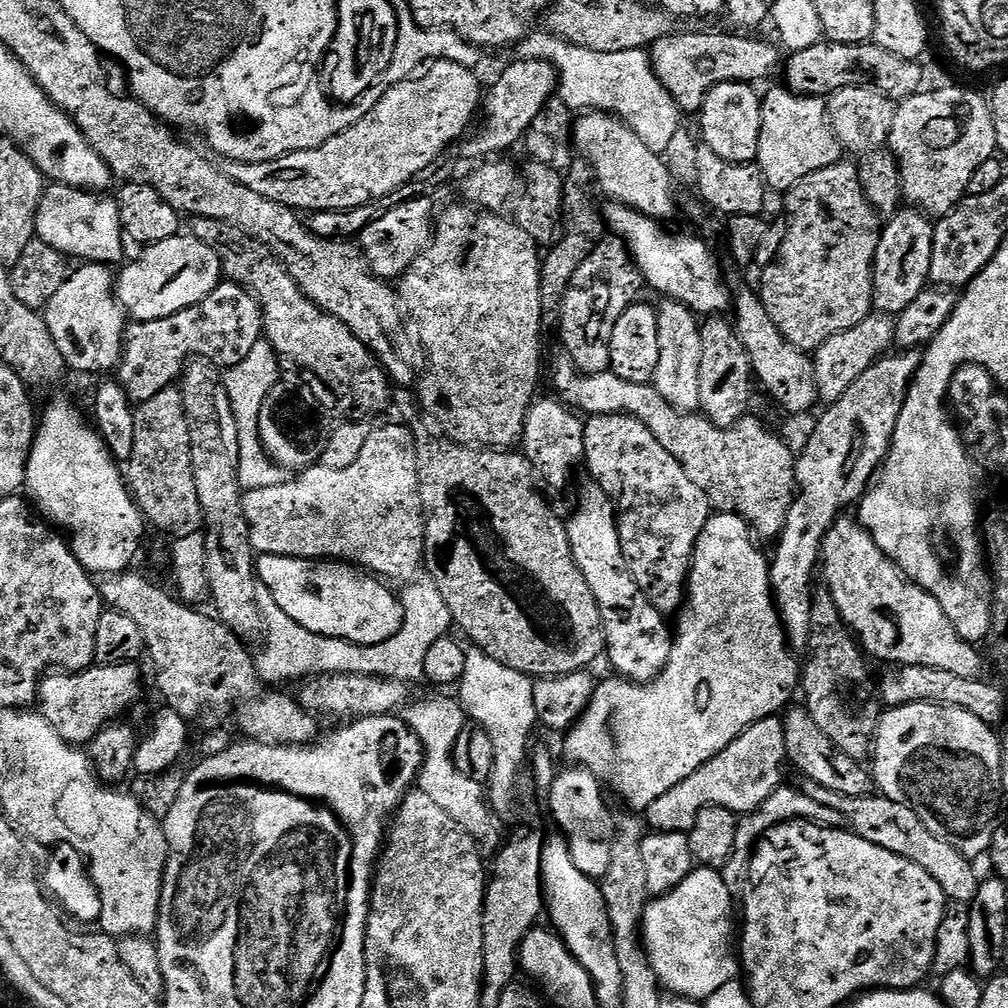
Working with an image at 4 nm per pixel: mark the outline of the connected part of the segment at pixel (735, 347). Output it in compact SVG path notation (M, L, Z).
M723 315L709 316L700 325L702 338L702 366L698 366L699 411L714 426L729 428L749 415L754 377L750 358L738 338L735 327L724 321Z

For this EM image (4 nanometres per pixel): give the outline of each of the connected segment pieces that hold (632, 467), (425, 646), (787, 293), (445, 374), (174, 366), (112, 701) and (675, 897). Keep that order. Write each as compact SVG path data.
M588 416L584 420L583 463L588 464L587 475L595 480L598 486L602 486L604 493L616 505L622 558L626 558L626 566L634 582L638 582L648 601L659 612L675 613L686 596L688 571L692 569L692 555L696 543L706 522L714 514L707 494L702 490L702 486L686 478L686 470L682 470L674 454L670 454L670 450L666 450L666 446L662 446L662 442L654 438L654 434L650 434L650 430L637 416Z
M417 579L405 588L408 589L398 596L403 620L397 631L381 644L352 644L348 640L314 634L306 630L306 626L298 626L294 618L282 614L276 604L265 603L262 608L266 617L266 627L262 632L264 649L254 656L257 676L268 686L280 686L287 680L300 682L307 677L326 676L330 672L385 676L387 680L405 682L423 681L426 654L434 642L449 635L448 628L453 627L452 615L446 606L446 598L442 598L438 586L431 579Z
M841 162L834 166L826 166L826 170L814 170L814 174L806 174L806 178L799 180L784 196L784 211L788 225L786 238L778 250L776 261L759 273L760 288L758 287L758 295L760 301L766 306L766 314L770 314L770 318L774 318L774 326L778 326L778 330L782 332L795 348L812 354L815 353L817 348L822 346L822 342L834 338L834 334L842 334L842 330L850 330L854 326L858 326L858 322L862 322L868 316L873 315L872 263L874 262L874 254L878 250L878 242L880 241L882 217L866 198L866 194L862 190L862 182L858 178L858 170L855 163L852 162L849 162L849 164Z
M460 204L446 209L441 216L439 213L435 217L432 241L428 244L427 250L404 271L404 275L398 280L398 295L403 311L407 319L408 316L412 319L412 324L416 327L416 336L420 339L421 346L424 347L425 358L428 359L428 369L425 370L424 377L421 380L419 377L418 380L418 399L421 409L433 421L436 419L440 423L439 431L447 439L478 448L508 450L521 443L524 434L524 419L538 396L536 383L540 380L540 319L545 319L546 316L540 301L542 252L536 240L530 238L530 234L526 234L526 230L522 230L522 226L518 226L515 219L508 217L507 220L504 214Z
M221 282L215 290L206 294L206 298L202 298L202 302L186 306L186 310L178 310L178 314L170 314L170 318L129 323L124 329L124 352L118 365L118 381L133 405L145 404L154 398L154 394L173 387L183 377L185 364L193 358L209 360L224 370L242 362L242 358L254 350L254 342L261 340L263 330L264 313L259 300L241 284Z
M135 663L96 664L81 672L53 671L40 681L38 708L52 729L67 744L84 746L109 721L123 717L123 712L140 692L140 672Z
M696 866L678 886L649 899L644 908L642 943L665 993L703 1002L712 997L714 990L722 990L726 982L737 979L732 896L733 889L726 886L723 871Z

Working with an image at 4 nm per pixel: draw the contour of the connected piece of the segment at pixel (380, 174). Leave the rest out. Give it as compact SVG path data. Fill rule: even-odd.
M433 60L415 78L393 83L372 105L372 109L363 113L354 126L342 134L322 142L314 150L298 150L270 162L243 164L229 160L222 171L234 182L270 198L282 202L282 206L295 208L301 214L346 211L347 208L366 206L378 198L386 198L398 186L411 184L413 179L426 170L444 153L445 148L457 143L473 127L472 115L482 108L482 88L477 73L453 60Z

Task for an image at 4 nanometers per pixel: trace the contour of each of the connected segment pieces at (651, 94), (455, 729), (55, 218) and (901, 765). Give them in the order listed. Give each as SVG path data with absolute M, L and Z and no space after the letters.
M534 30L519 42L516 51L519 59L548 61L555 66L558 98L565 107L617 115L655 152L663 153L682 125L681 110L654 74L651 55L645 49L603 54L576 46L547 30Z
M432 696L429 700L418 701L417 704L409 703L403 709L402 716L424 747L426 759L418 777L419 791L430 794L432 801L442 806L442 810L446 810L446 814L450 814L450 818L454 818L454 822L458 822L458 826L466 830L466 834L473 836L477 844L495 845L497 840L492 833L494 816L490 811L488 800L482 795L481 781L466 778L466 774L458 770L452 757L458 734L462 734L466 723L466 715L459 699L447 700L444 696Z
M49 183L38 206L36 234L39 240L54 246L54 250L64 253L65 257L77 256L80 262L112 266L120 256L120 215L115 199L108 194L99 196L69 184Z
M903 704L881 711L874 747L870 753L870 771L879 795L902 802L922 818L930 834L950 842L954 850L969 858L983 857L1002 819L1002 750L1000 736L991 724L974 718L970 710L949 704Z

